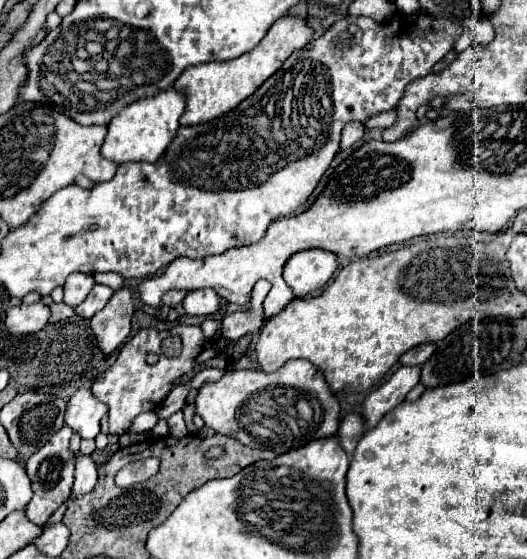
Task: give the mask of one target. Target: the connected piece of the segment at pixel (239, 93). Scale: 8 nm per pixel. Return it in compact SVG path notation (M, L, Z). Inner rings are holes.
M282 17L268 29L264 41L256 45L256 49L240 55L236 61L224 61L224 63L208 63L208 65L196 65L192 69L186 69L182 77L176 81L174 89L180 91L186 99L184 113L180 117L180 125L200 125L202 121L212 121L216 117L222 117L224 113L232 111L236 105L240 105L246 97L250 97L270 75L274 75L282 63L296 51L306 47L306 43L312 39L312 29L306 25L300 17Z

